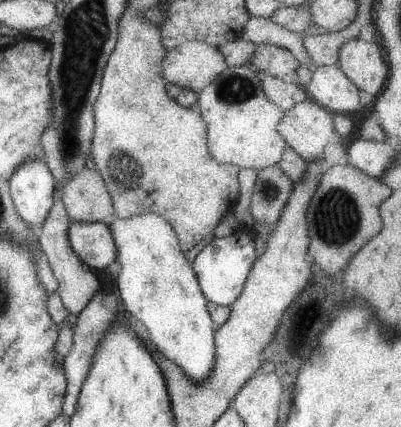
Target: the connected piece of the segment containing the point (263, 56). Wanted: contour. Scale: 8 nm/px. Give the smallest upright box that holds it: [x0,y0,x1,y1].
[250,44,300,79]

